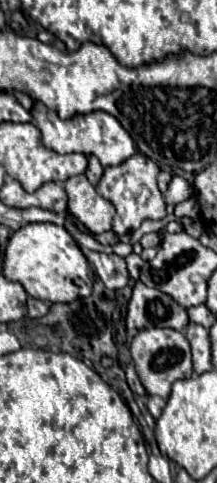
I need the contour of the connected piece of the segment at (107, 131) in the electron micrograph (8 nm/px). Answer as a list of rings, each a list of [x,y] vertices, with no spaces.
[[[34,101],[34,107],[30,109],[32,121],[34,125],[40,129],[42,133],[42,145],[56,151],[56,153],[84,153],[84,155],[96,155],[100,159],[100,163],[104,167],[114,165],[114,163],[122,163],[122,159],[128,159],[130,155],[134,155],[136,145],[132,141],[132,137],[126,133],[126,129],[118,123],[116,117],[112,117],[106,111],[92,111],[86,115],[74,115],[70,119],[60,119],[56,115],[56,111],[44,107],[42,103]]]

